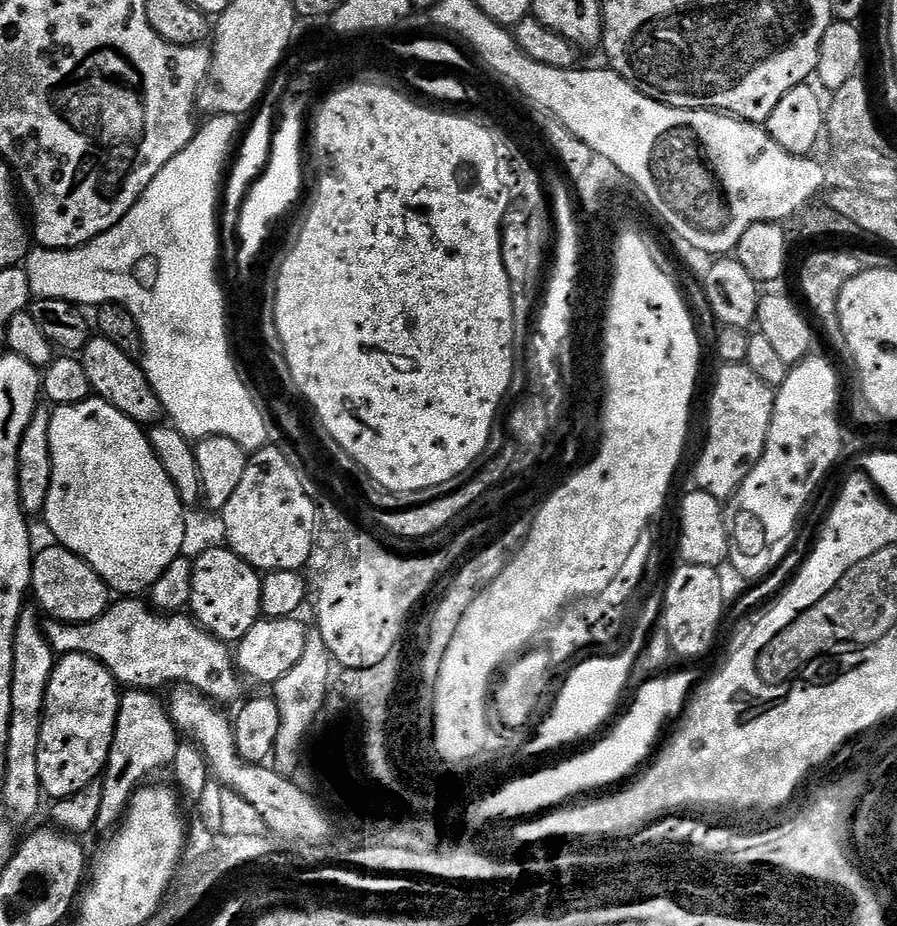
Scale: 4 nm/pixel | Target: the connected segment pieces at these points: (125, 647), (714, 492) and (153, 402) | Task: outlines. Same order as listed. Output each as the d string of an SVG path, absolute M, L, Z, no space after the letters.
M140 598L117 600L120 601L117 604L116 601L109 603L108 609L90 622L71 624L65 620L45 619L44 632L57 657L86 654L102 662L102 666L106 666L116 679L117 685L128 690L160 690L164 682L172 682L171 684L189 686L218 704L234 701L237 703L243 697L244 682L235 665L233 651L225 641L209 634L193 617L185 613L164 615L149 607L145 601L140 601L143 600Z
M747 363L743 364L724 364L721 372L716 376L716 385L712 388L712 401L708 404L708 437L704 440L704 449L700 452L700 461L696 464L696 484L695 487L699 491L710 494L714 498L718 498L721 502L727 501L742 486L742 482L750 474L750 470L762 458L764 447L766 446L766 438L770 430L770 422L772 421L772 411L774 410L774 402L776 401L776 393L770 387L766 386L766 382L762 382L762 378L758 378L758 374L754 374L754 370L750 370Z
M99 334L93 335L84 351L79 353L78 359L86 370L86 378L90 378L93 393L99 399L122 410L122 414L126 414L126 418L130 418L135 424L155 426L161 423L164 407L160 405L158 394L154 394L143 367L133 357L122 354L122 350L114 346L114 342Z

